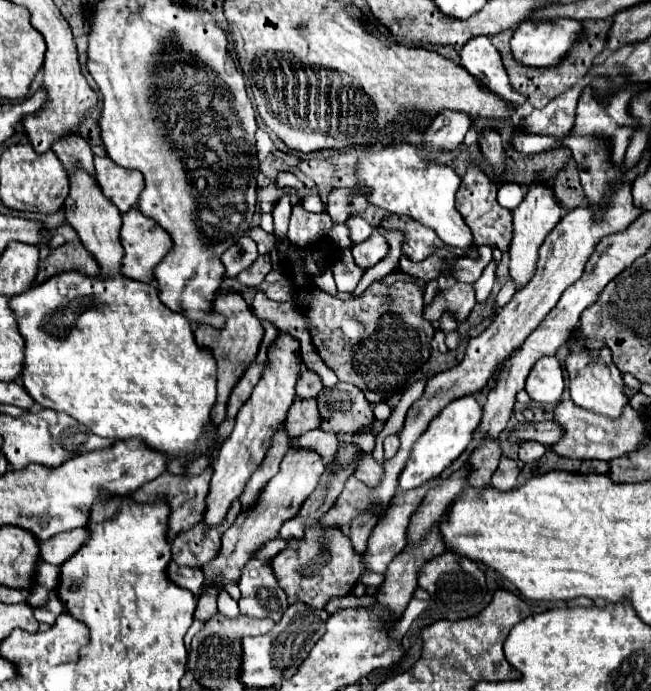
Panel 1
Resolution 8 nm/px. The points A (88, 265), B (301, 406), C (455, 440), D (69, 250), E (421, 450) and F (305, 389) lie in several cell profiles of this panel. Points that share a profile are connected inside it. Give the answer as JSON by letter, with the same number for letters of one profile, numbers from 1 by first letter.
{"A":1,"B":2,"C":3,"D":1,"E":3,"F":4}

